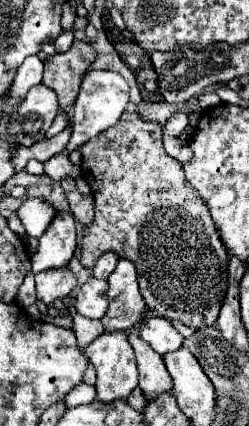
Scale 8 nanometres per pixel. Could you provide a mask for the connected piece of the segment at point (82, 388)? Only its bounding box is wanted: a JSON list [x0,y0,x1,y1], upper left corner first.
[64,382,96,408]

